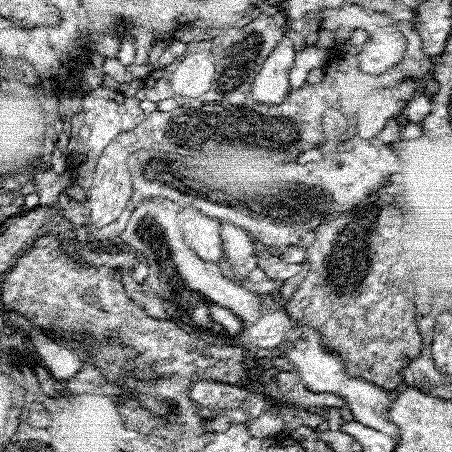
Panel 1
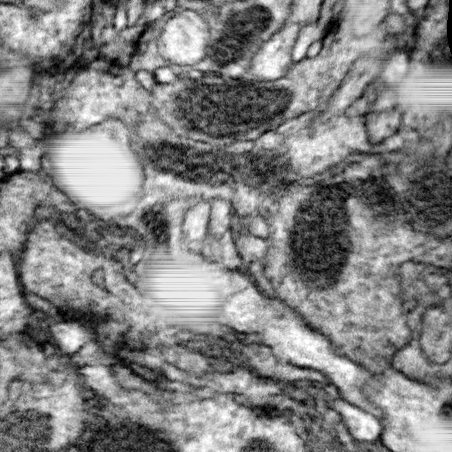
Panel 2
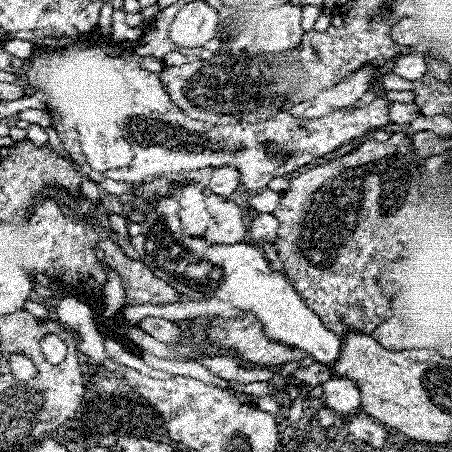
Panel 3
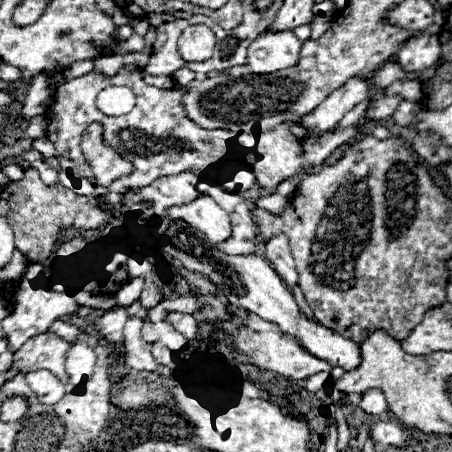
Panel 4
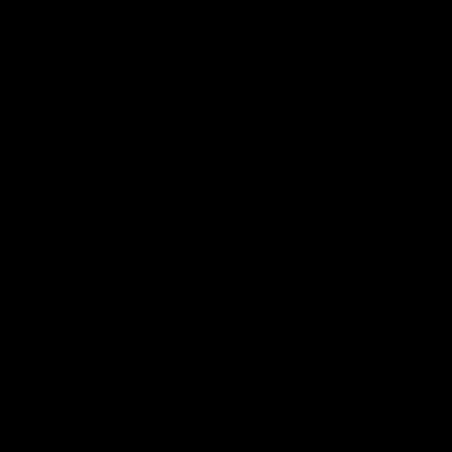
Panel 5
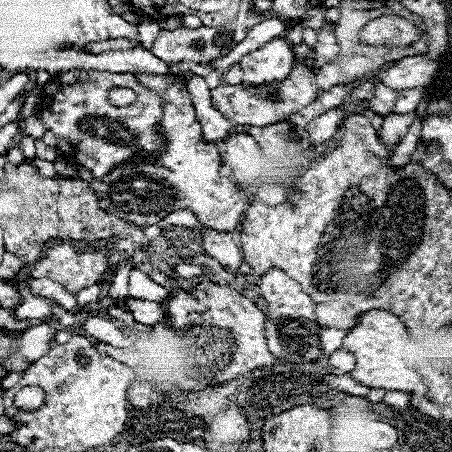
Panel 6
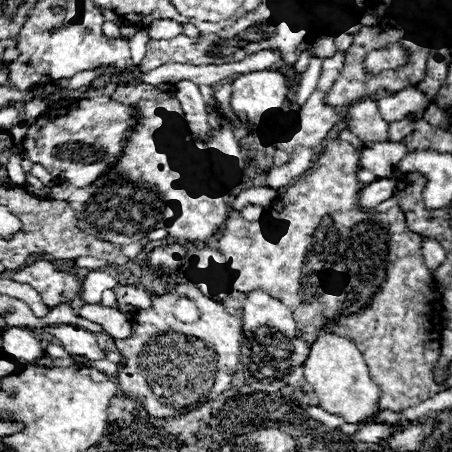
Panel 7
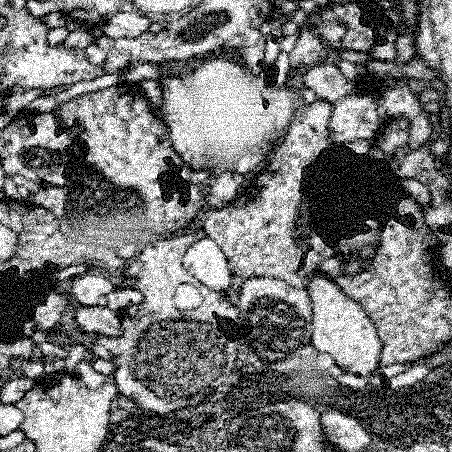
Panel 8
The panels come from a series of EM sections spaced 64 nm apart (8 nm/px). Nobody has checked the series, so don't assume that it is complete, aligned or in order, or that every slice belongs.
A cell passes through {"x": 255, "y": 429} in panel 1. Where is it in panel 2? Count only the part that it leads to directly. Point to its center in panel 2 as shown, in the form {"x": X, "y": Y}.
{"x": 245, "y": 381}

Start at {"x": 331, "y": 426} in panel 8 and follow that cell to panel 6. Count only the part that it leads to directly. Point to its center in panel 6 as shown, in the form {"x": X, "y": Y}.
{"x": 379, "y": 435}

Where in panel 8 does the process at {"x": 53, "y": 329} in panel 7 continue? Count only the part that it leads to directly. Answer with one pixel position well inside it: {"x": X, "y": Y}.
{"x": 77, "y": 352}

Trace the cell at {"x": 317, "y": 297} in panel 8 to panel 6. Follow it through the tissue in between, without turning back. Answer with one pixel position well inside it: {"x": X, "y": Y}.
{"x": 443, "y": 389}

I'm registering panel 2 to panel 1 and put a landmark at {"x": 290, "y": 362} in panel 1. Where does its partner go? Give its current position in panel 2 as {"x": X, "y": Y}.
{"x": 269, "y": 338}

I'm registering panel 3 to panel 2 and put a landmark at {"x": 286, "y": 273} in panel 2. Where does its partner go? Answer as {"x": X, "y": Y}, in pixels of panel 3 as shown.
{"x": 294, "y": 247}

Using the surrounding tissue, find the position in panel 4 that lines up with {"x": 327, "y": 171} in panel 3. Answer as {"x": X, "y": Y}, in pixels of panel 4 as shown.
{"x": 336, "y": 181}

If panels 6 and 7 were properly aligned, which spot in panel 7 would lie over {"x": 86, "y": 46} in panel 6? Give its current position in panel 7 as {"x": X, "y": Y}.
{"x": 79, "y": 75}

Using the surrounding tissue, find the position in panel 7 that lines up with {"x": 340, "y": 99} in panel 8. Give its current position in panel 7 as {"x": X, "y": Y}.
{"x": 371, "y": 140}

